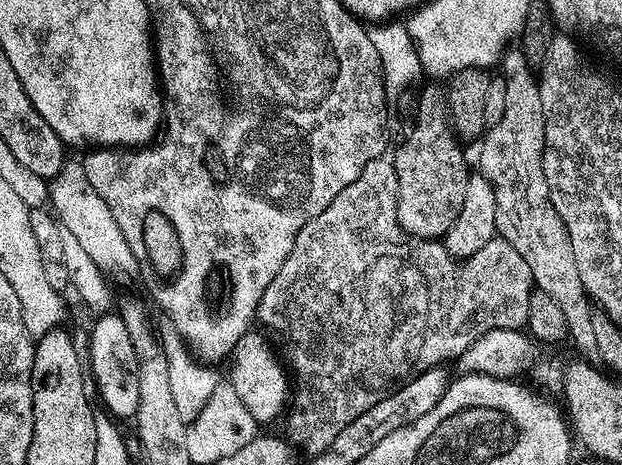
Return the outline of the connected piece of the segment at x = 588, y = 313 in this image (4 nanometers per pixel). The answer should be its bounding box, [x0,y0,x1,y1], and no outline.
[479,49,599,361]

